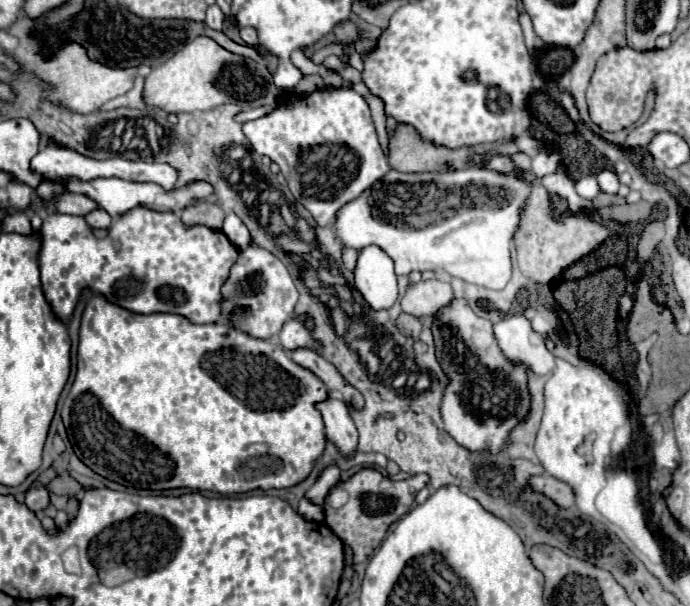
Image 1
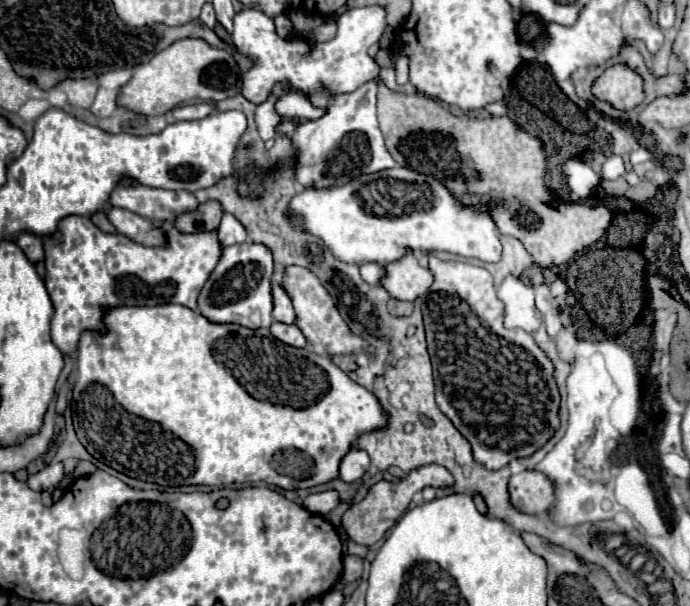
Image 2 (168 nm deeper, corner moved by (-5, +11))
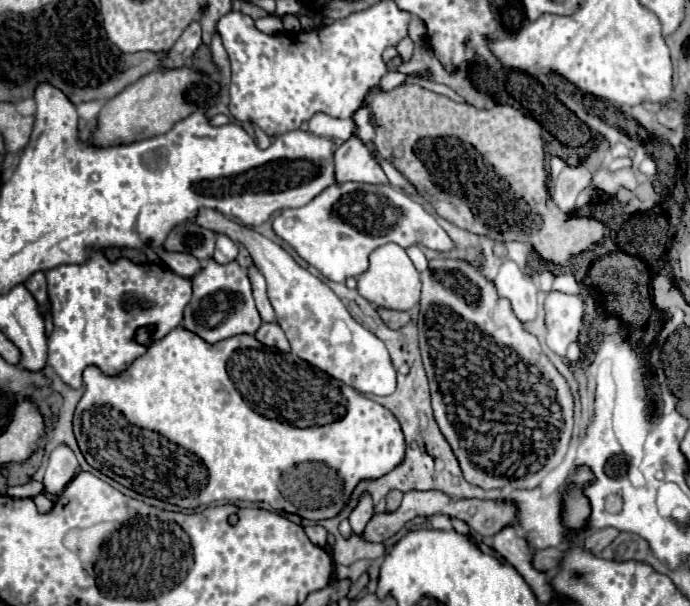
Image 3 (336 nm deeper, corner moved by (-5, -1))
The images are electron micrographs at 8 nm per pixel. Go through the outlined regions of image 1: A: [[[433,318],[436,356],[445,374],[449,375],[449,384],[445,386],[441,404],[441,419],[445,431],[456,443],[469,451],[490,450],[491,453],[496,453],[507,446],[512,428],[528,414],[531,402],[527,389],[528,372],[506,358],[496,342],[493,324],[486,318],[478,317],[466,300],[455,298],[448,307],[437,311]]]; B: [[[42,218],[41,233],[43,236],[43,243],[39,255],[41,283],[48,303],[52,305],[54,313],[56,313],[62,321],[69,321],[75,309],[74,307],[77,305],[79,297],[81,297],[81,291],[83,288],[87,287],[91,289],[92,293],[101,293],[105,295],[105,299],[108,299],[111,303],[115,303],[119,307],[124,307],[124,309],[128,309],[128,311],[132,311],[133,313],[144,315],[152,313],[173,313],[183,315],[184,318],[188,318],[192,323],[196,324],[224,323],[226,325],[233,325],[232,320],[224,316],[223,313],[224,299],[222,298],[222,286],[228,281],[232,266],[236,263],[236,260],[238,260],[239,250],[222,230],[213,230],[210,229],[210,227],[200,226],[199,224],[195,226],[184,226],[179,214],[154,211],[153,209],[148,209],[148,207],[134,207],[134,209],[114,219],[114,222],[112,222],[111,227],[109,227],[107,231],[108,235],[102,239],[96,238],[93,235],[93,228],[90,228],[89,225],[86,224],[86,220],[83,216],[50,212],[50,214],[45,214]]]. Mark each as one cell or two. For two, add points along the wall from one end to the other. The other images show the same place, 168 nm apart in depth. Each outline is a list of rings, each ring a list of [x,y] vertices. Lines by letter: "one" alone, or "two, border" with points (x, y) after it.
A: one
B: one

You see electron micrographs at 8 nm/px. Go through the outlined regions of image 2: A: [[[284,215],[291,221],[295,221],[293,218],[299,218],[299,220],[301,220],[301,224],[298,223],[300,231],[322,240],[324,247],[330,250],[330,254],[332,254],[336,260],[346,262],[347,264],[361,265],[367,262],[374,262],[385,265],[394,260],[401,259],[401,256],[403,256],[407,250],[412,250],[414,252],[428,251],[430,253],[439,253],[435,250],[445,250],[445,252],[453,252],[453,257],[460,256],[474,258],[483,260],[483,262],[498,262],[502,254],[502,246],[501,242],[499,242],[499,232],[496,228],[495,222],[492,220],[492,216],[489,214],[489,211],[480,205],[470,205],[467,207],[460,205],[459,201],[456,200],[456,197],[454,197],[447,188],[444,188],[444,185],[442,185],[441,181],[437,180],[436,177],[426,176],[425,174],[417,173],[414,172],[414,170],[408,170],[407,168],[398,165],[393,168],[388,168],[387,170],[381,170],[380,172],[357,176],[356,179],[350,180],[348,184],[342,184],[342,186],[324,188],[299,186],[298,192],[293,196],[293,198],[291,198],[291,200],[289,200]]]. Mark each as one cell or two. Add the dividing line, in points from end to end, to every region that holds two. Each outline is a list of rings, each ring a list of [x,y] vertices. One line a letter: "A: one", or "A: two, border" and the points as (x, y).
A: one

